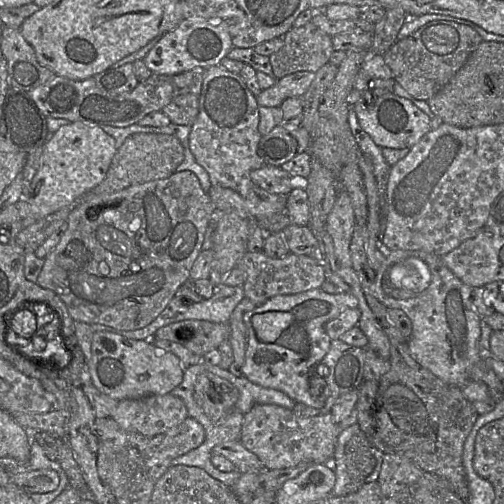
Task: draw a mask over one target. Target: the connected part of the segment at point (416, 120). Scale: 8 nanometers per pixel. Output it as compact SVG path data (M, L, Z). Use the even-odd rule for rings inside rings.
M365 91L365 100L358 102L352 108L363 131L380 148L410 149L431 130L431 119L411 101L393 92L373 97L369 91Z

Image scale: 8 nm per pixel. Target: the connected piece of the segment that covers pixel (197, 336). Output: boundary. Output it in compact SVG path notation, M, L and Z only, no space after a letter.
M182 320L159 328L154 339L179 343L195 356L202 358L220 344L229 340L228 324L212 323L204 320Z

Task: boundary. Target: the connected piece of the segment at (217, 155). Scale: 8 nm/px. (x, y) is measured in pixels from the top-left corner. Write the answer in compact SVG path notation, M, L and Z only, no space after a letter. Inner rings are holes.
M217 65L204 71L198 102L198 115L190 127L190 151L208 173L212 186L229 188L246 196L254 186L250 173L264 166L258 155L262 136L258 131L259 105L256 97L239 74Z

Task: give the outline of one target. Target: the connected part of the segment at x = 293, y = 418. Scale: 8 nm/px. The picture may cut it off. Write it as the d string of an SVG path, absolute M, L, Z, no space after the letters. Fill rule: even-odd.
M255 405L244 415L240 442L254 453L266 470L285 469L300 463L324 464L334 456L342 432L330 413L313 417L297 416L292 410L275 405Z

